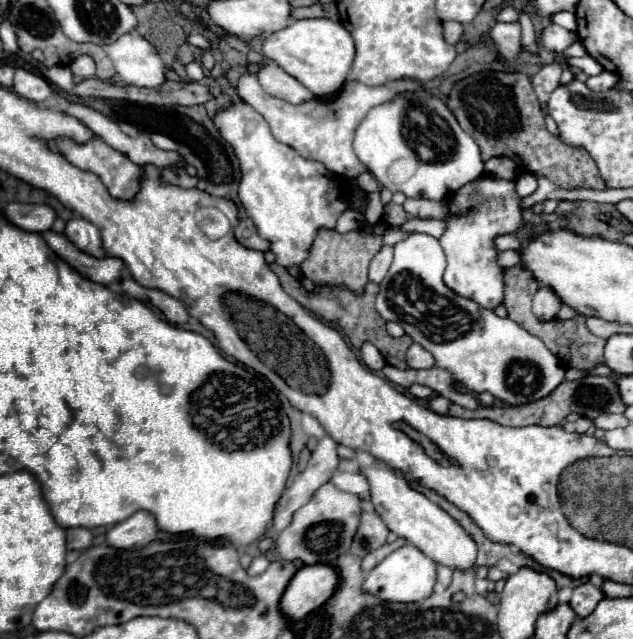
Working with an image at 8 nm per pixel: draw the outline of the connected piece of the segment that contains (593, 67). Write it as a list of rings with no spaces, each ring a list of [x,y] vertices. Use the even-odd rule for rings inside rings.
[[[586,56],[586,58],[570,58],[568,64],[574,66],[574,68],[580,68],[580,70],[586,72],[588,76],[596,76],[596,74],[600,74],[600,72],[604,70],[592,56]]]

